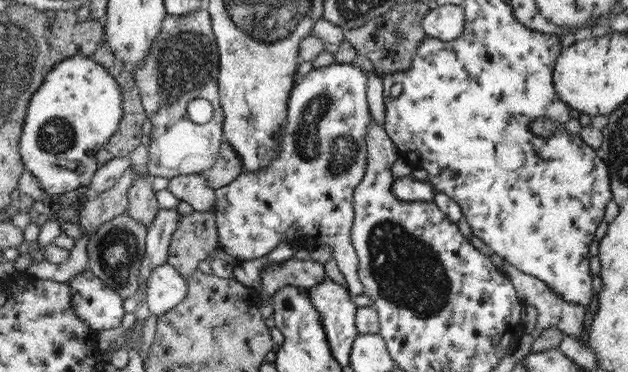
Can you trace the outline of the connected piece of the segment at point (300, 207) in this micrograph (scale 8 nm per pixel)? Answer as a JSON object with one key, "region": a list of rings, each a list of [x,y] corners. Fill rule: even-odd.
{"region":[[[336,64],[325,68],[313,68],[301,76],[295,84],[289,100],[289,119],[286,128],[278,135],[280,146],[279,158],[266,168],[257,172],[243,172],[227,186],[214,191],[216,225],[220,249],[225,250],[240,262],[259,259],[269,254],[278,244],[287,241],[305,240],[304,246],[311,250],[317,246],[329,246],[333,258],[345,277],[348,290],[352,295],[364,292],[364,284],[358,277],[358,256],[351,244],[351,229],[354,221],[354,190],[363,180],[366,173],[366,162],[369,149],[366,143],[367,127],[369,127],[369,108],[365,100],[365,74],[361,67],[350,64]],[[339,88],[343,92],[343,100],[339,104],[325,102],[331,90]]]}

